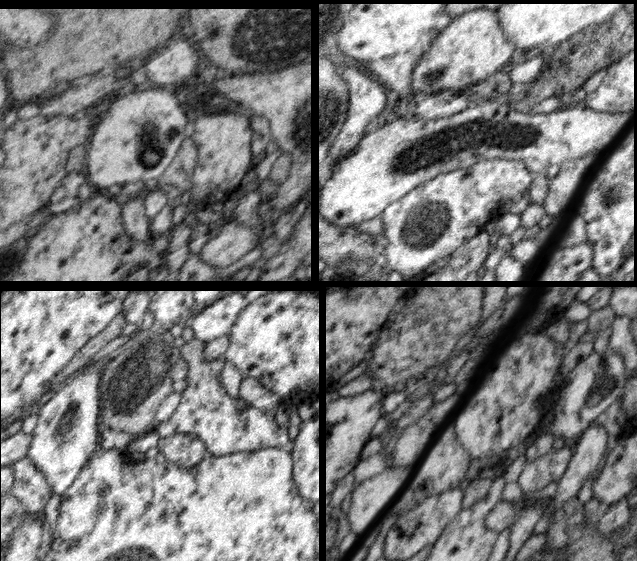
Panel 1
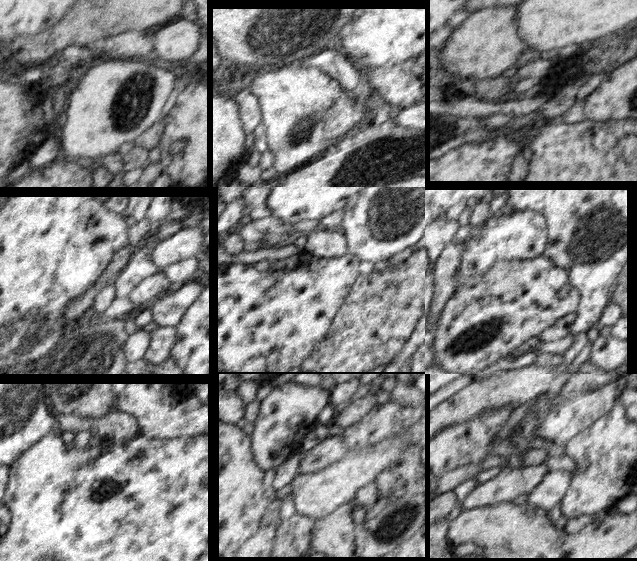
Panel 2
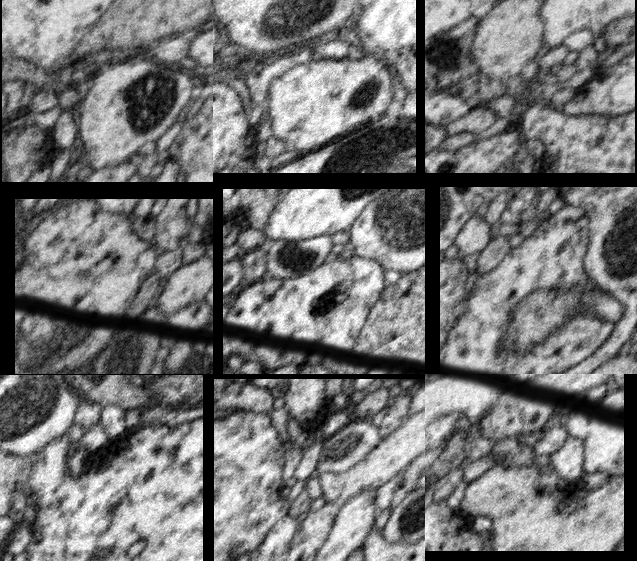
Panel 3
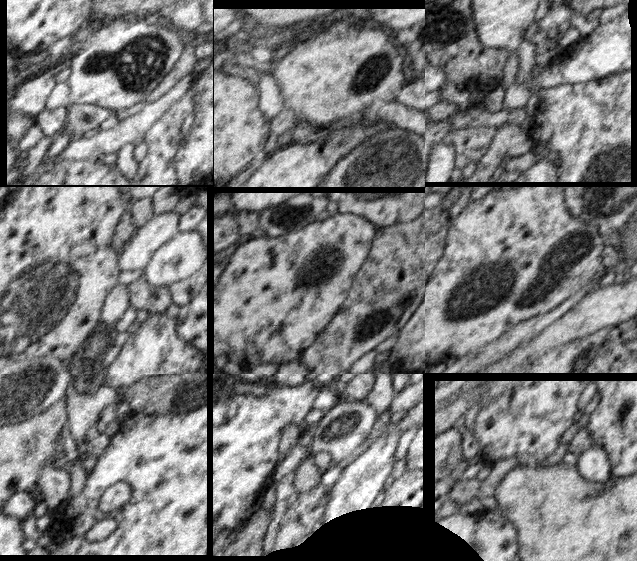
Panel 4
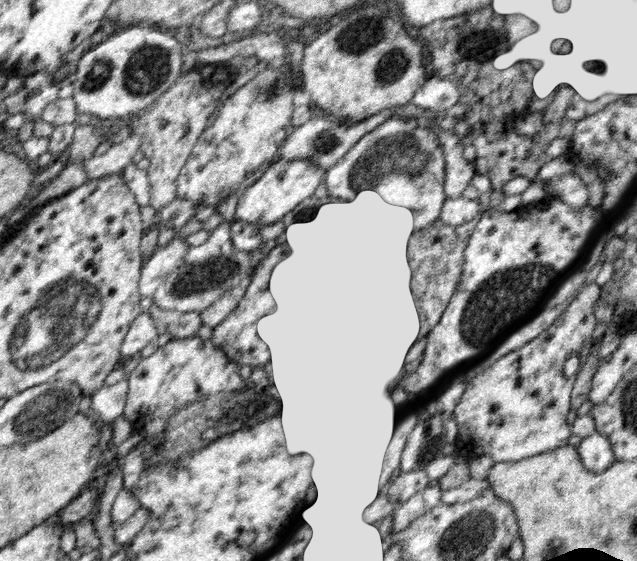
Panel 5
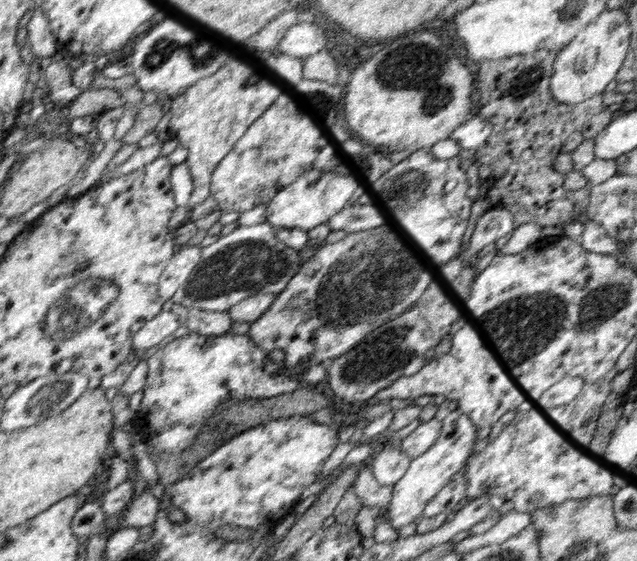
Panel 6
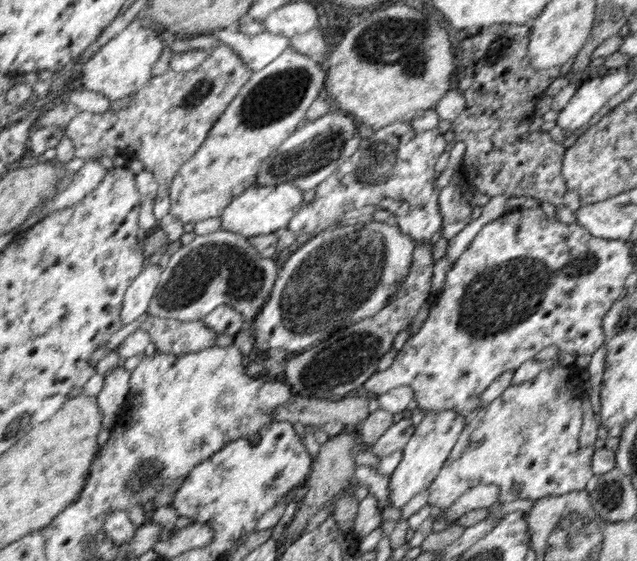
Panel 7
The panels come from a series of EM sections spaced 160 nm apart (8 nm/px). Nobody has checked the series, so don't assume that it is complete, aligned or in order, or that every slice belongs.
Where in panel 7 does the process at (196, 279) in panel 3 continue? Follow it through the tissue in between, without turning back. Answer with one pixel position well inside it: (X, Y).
(137, 300)

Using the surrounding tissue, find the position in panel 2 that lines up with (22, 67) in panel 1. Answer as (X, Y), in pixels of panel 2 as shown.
(10, 32)

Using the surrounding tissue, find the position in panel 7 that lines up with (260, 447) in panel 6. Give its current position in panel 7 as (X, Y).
(239, 454)

